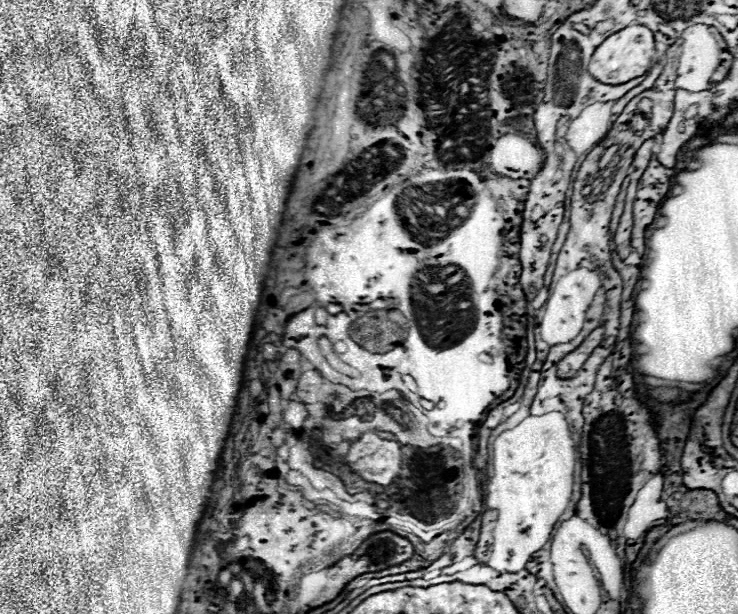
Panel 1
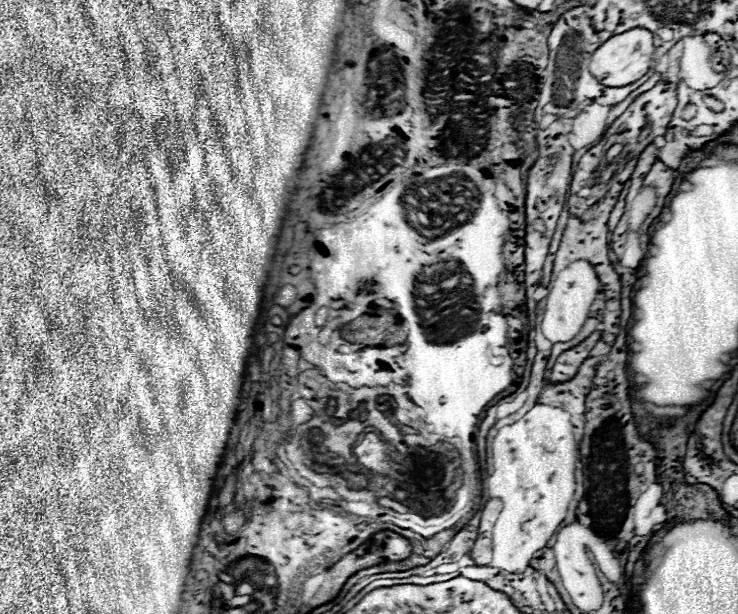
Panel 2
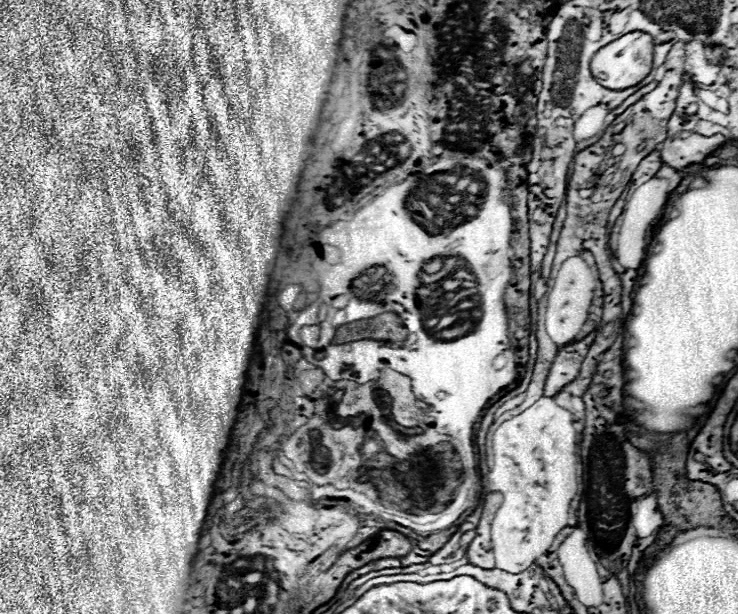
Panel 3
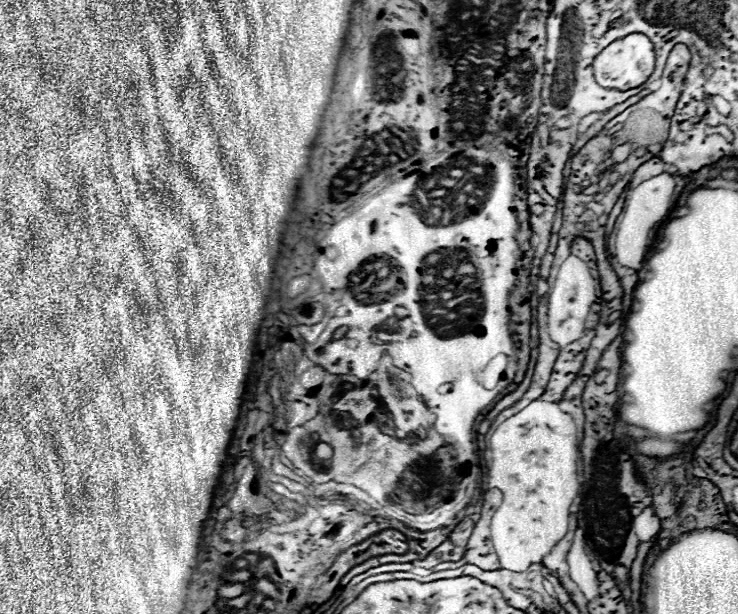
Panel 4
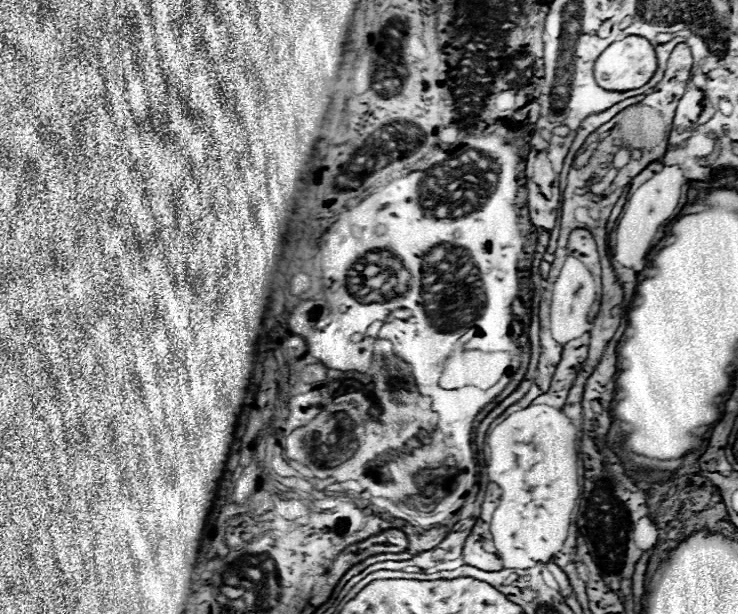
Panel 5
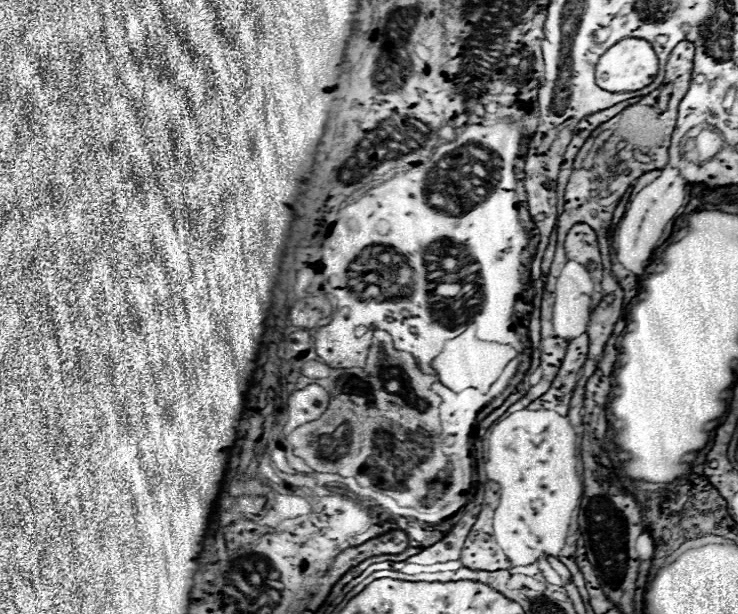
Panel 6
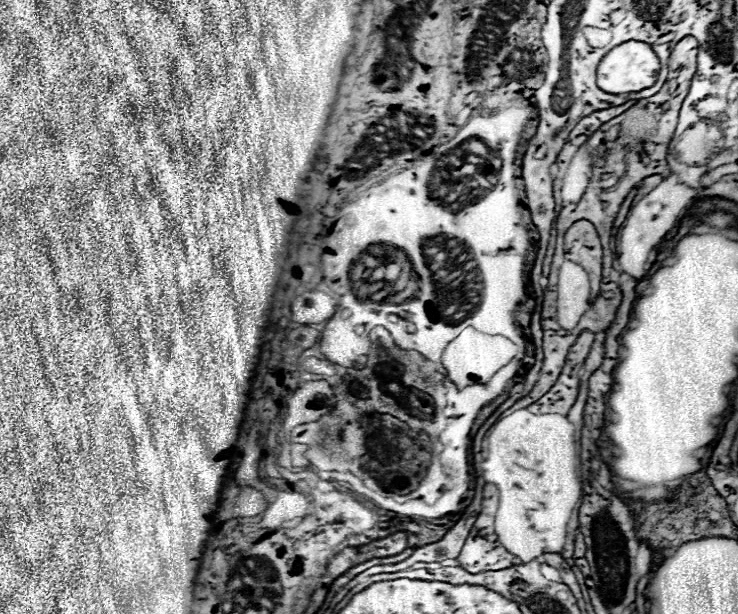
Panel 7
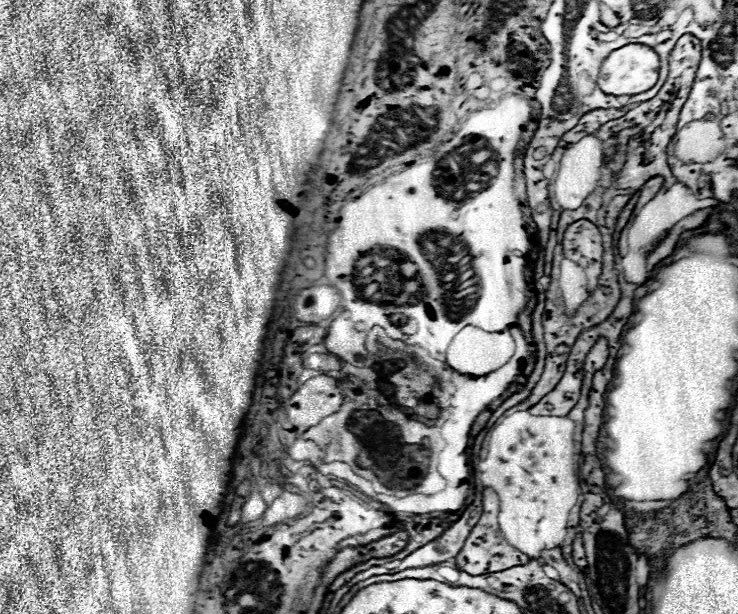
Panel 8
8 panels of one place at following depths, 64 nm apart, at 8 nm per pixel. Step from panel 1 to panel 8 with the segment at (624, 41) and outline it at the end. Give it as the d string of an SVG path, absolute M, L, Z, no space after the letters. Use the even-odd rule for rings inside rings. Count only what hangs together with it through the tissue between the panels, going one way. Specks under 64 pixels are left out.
M626 44L608 54L600 64L598 86L606 94L638 94L652 88L658 80L658 54L644 44Z

